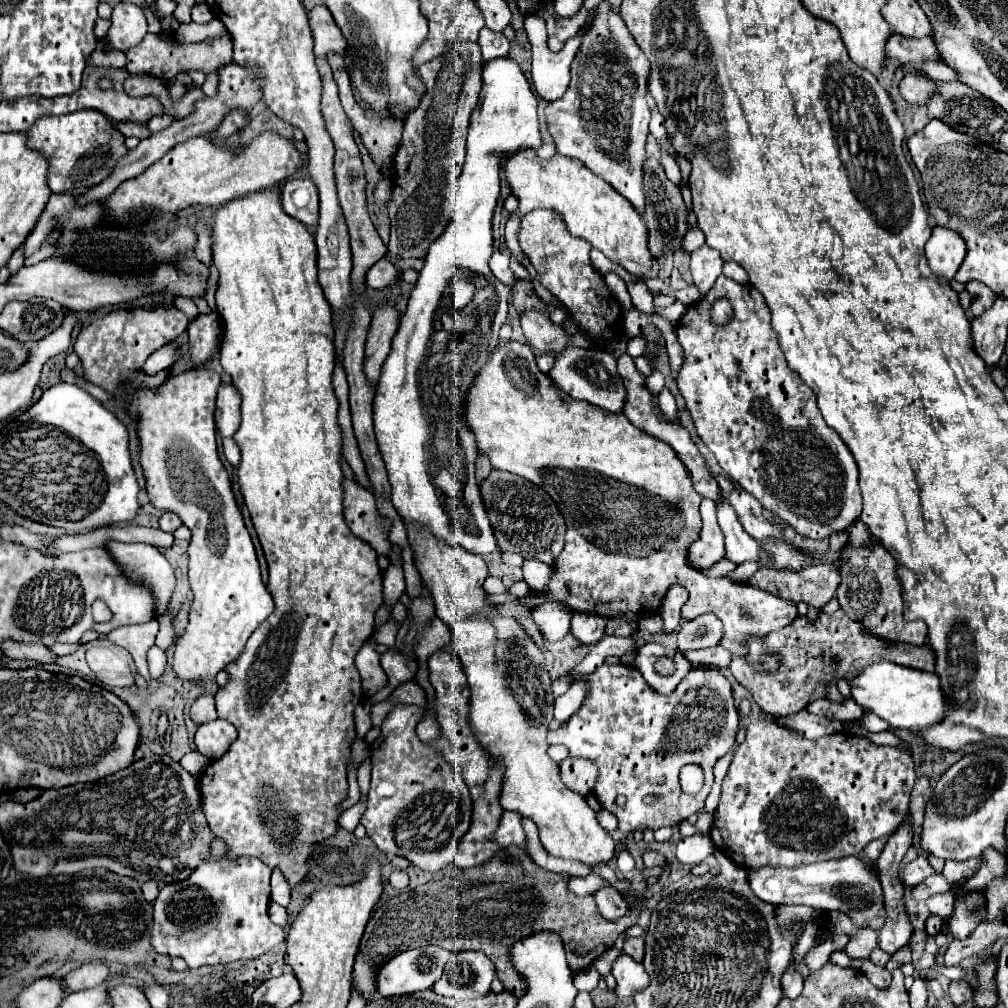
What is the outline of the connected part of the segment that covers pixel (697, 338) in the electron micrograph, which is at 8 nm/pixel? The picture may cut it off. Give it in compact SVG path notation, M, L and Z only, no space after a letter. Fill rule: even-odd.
M720 275L714 287L688 307L676 325L676 333L684 353L684 363L678 371L678 389L686 399L700 439L716 455L720 467L744 491L754 495L764 509L774 511L804 537L826 539L856 521L862 511L856 461L840 435L822 419L814 391L788 367L772 331L770 309L760 291L750 283L740 285ZM724 295L730 299L734 315L728 325L718 327L710 321L710 307Z

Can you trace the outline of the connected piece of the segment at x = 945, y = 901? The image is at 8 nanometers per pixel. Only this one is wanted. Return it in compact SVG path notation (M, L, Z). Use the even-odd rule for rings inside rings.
M948 891L944 895L936 895L928 901L928 905L932 905L932 913L944 917L944 921L948 921L952 917L952 903L954 903L954 893Z

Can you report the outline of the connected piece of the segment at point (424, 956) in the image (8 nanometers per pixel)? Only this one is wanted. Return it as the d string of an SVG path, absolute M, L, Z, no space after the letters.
M426 945L426 947L408 949L404 953L398 953L376 973L378 975L376 977L376 993L380 997L392 997L392 995L406 995L406 993L430 989L442 977L442 969L450 961L450 957L452 957L450 951L436 947L436 945Z

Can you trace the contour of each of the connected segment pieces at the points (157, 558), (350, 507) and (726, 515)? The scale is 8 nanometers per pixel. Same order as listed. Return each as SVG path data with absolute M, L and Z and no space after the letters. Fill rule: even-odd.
M108 541L108 553L118 562L130 579L152 589L158 619L170 605L176 579L174 570L156 547L145 543Z
M344 477L344 517L348 527L358 539L368 541L378 555L388 557L390 543L384 531L384 523L380 523L374 495L364 487L360 487L354 479L346 477Z
M720 495L720 503L716 503L716 517L718 525L726 537L726 559L734 561L736 565L744 561L758 561L760 543L752 539L744 527L740 527L740 521L736 519L736 511L728 507L728 499Z

